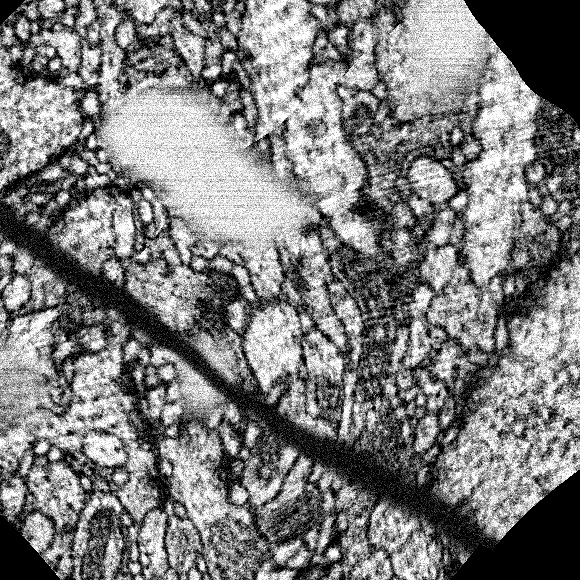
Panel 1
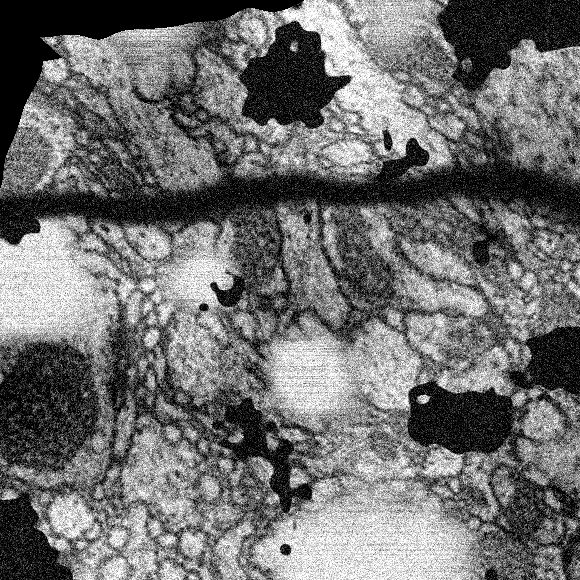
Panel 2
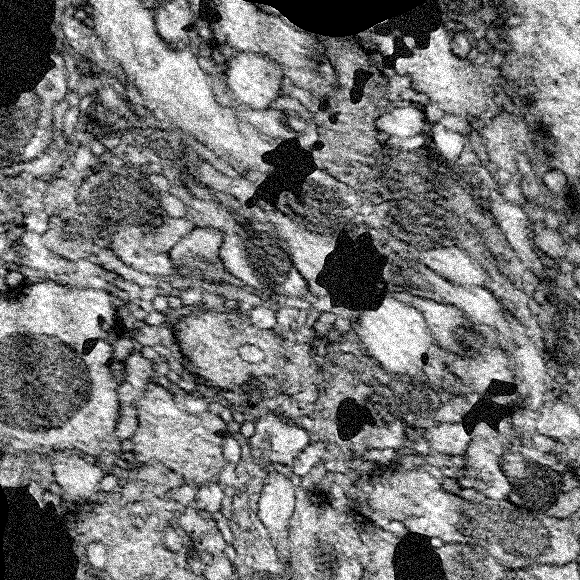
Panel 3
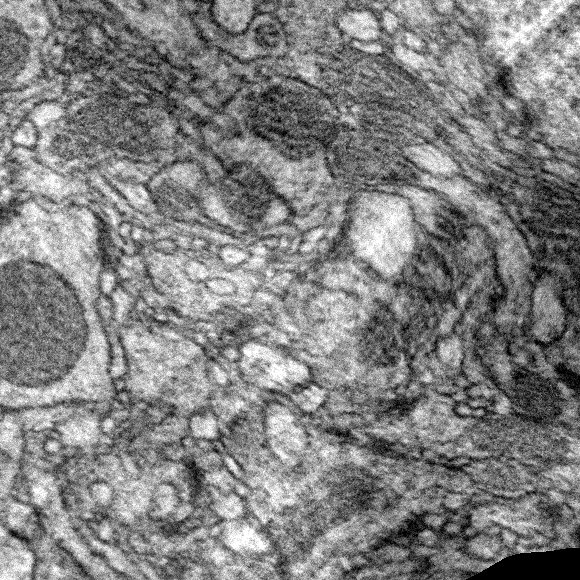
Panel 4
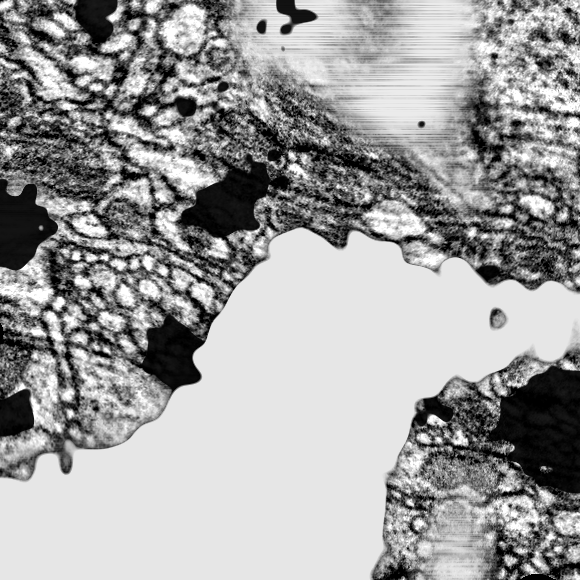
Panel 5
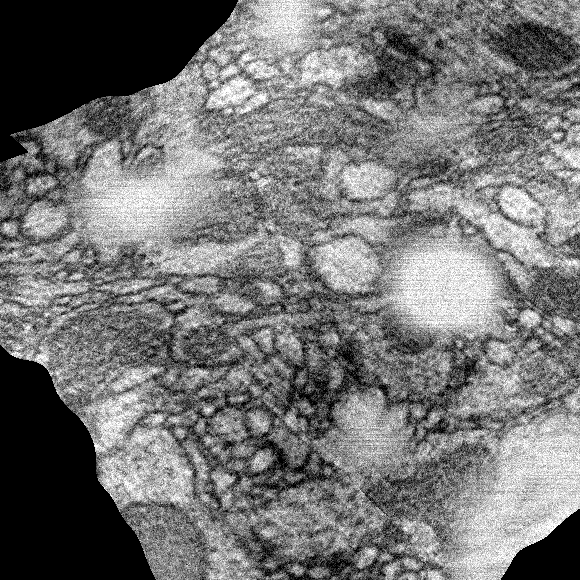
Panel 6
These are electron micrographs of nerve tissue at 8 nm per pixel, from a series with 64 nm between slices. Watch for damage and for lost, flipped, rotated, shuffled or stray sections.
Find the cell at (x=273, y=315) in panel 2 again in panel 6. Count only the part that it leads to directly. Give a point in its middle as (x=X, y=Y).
(x=288, y=343)

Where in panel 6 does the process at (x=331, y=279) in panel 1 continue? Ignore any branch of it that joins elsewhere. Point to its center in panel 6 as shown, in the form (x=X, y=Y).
(x=364, y=182)

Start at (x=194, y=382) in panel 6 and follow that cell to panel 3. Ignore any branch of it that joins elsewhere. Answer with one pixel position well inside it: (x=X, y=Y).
(x=126, y=244)

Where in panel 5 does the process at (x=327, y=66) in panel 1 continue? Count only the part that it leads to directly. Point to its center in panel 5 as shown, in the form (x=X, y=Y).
(x=184, y=30)

